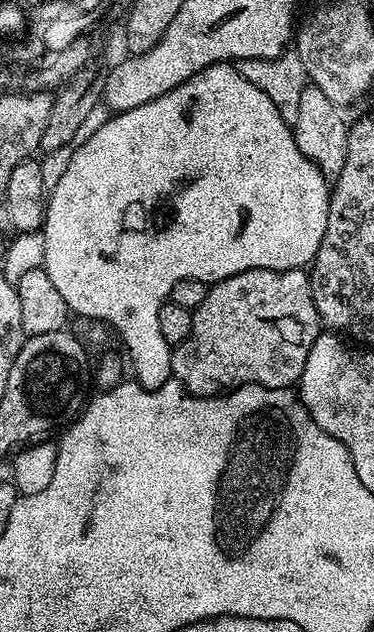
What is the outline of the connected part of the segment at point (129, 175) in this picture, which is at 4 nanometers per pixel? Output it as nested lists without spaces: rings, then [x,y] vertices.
[[[232,63],[212,64],[187,78],[187,82],[175,86],[175,90],[151,102],[143,102],[143,106],[135,106],[135,110],[110,115],[106,124],[75,150],[63,178],[47,196],[43,267],[47,278],[51,278],[59,294],[63,294],[63,302],[67,302],[70,313],[107,322],[129,351],[127,360],[130,365],[133,363],[136,383],[147,390],[155,390],[166,384],[173,374],[173,348],[159,331],[159,310],[169,300],[175,282],[183,282],[183,278],[216,282],[256,268],[291,270],[312,265],[319,242],[323,242],[323,230],[327,230],[330,191],[327,177],[299,150],[293,129],[283,114],[275,110],[275,102],[271,102],[271,98],[267,98],[259,86],[251,86],[251,82],[247,82],[247,78],[243,78]]]

